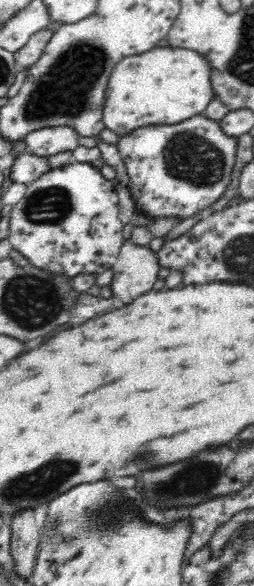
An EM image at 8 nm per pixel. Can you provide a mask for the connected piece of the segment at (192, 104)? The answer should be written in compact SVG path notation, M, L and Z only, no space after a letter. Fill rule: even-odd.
M154 47L116 64L107 80L101 115L104 129L123 136L142 127L178 124L200 115L212 99L205 58L185 48Z

